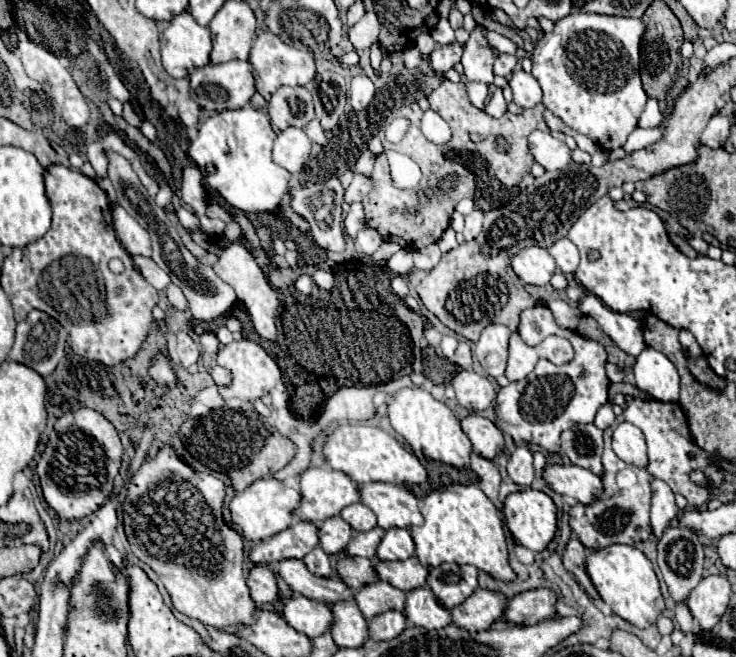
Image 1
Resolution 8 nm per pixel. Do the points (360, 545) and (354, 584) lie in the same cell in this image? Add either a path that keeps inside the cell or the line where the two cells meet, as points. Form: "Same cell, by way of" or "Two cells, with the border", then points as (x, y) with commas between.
Two cells, with the border (343, 555), (349, 555), (352, 557), (365, 557), (366, 559), (371, 559), (374, 561)

